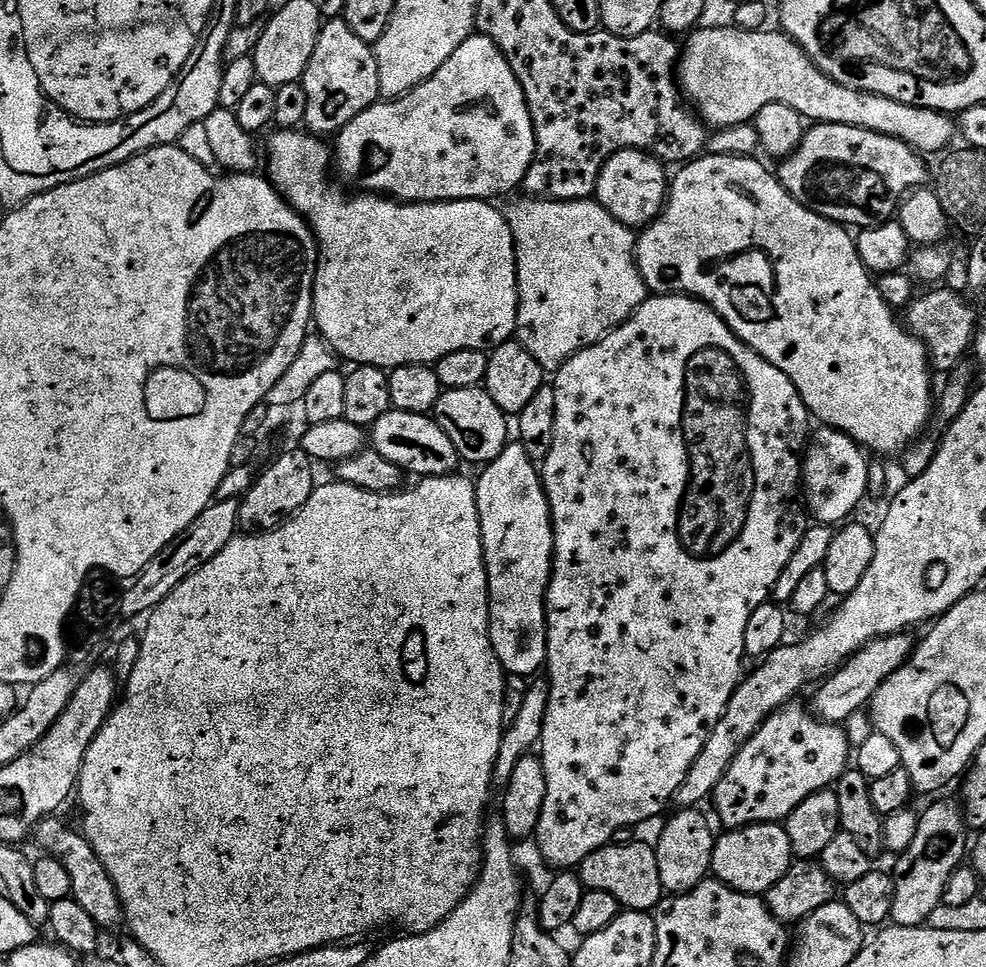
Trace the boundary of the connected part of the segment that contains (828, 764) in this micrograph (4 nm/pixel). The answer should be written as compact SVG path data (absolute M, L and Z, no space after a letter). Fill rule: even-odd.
M789 702L774 713L760 729L738 750L734 762L722 774L716 789L712 791L710 804L716 807L720 820L728 830L745 828L748 824L774 824L787 821L788 815L810 794L823 788L832 788L840 776L850 768L850 745L848 735L838 724L819 720L800 702Z

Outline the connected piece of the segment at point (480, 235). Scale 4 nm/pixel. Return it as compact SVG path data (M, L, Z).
M276 130L273 133L268 140L266 176L285 202L308 221L312 233L316 235L316 247L320 250L320 257L316 263L316 281L312 287L312 318L319 337L341 361L349 360L349 365L352 366L369 364L385 370L401 368L407 364L432 366L446 358L446 354L454 354L458 350L494 349L515 337L520 301L516 281L516 247L507 215L501 209L499 212L495 203L487 200L443 200L440 204L409 204L403 200L385 198L380 194L356 194L360 196L352 196L348 200L347 194L342 189L335 188L328 177L328 168L330 172L334 164L334 152L329 145L327 148L320 141L323 139L319 135L307 130Z

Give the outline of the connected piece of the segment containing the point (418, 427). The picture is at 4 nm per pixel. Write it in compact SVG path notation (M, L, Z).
M397 408L382 414L378 422L374 422L370 429L370 444L382 458L394 462L405 474L423 478L425 476L451 476L457 471L456 464L461 458L454 450L454 442L438 426L438 422L428 414L410 414Z

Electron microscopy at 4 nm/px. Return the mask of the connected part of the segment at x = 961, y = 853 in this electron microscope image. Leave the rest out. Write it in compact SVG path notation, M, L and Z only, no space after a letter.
M940 800L932 804L915 821L913 842L895 857L894 910L891 923L898 928L919 928L927 925L930 914L944 903L944 887L954 870L965 863L970 852L969 825L959 803Z

